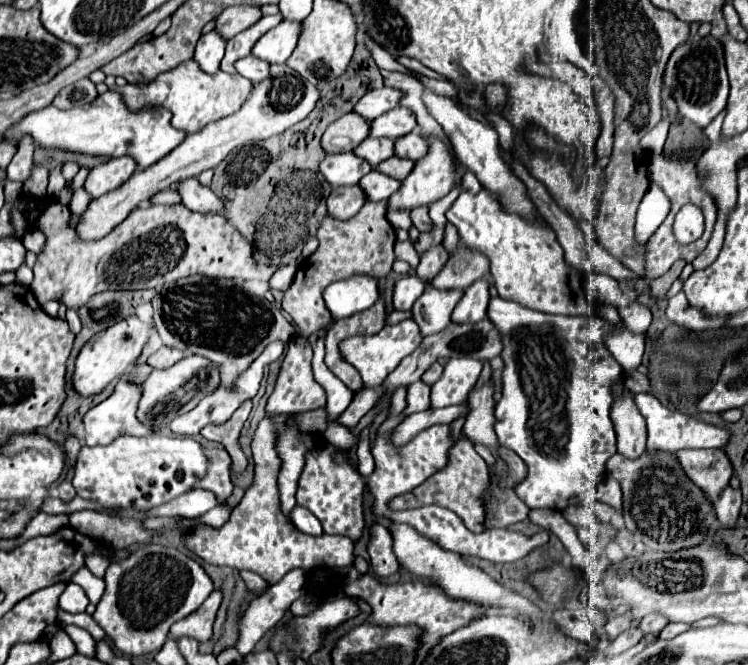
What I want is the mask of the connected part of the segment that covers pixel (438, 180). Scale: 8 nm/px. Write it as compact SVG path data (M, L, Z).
M424 135L424 139L428 143L428 153L414 163L412 173L402 181L400 189L388 199L388 209L408 209L410 211L420 205L430 205L430 203L442 199L444 195L448 195L452 191L452 187L456 187L458 171L456 171L454 155L450 153L450 147L432 135Z

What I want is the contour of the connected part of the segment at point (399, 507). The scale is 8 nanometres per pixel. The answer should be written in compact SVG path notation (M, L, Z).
M460 439L448 455L448 463L436 471L432 477L428 477L422 485L418 485L414 491L408 491L404 495L398 495L390 501L389 506L392 511L404 511L412 507L422 507L422 505L440 505L456 515L462 517L466 527L474 533L482 531L484 523L484 501L482 493L488 485L488 465L486 461L476 453L474 445L468 439Z

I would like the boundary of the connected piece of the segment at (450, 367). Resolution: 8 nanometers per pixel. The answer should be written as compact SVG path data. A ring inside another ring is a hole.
M472 357L450 359L444 365L442 377L432 385L432 405L430 407L448 407L466 401L468 391L476 383L482 371L482 361Z

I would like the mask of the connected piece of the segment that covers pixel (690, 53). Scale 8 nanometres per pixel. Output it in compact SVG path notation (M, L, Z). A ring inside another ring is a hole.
M706 35L698 43L678 45L664 69L664 85L668 85L682 117L692 119L698 127L706 127L724 107L728 99L728 73L724 65L724 45L714 45L714 37Z

